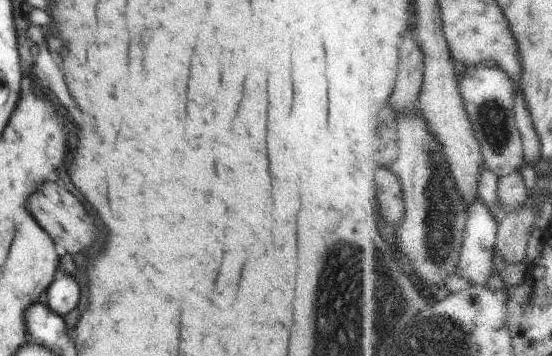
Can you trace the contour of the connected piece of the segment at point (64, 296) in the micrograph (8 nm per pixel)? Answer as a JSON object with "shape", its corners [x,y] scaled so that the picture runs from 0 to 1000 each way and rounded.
{"shape":[[[111,775],[111,781],[103,781],[103,787],[89,803],[89,815],[85,815],[85,860],[89,860],[96,876],[111,882],[111,888],[118,888],[118,882],[125,882],[132,865],[139,865],[143,843],[147,843],[147,803],[143,803],[143,792],[139,792],[136,781],[129,781],[129,775]]]}

